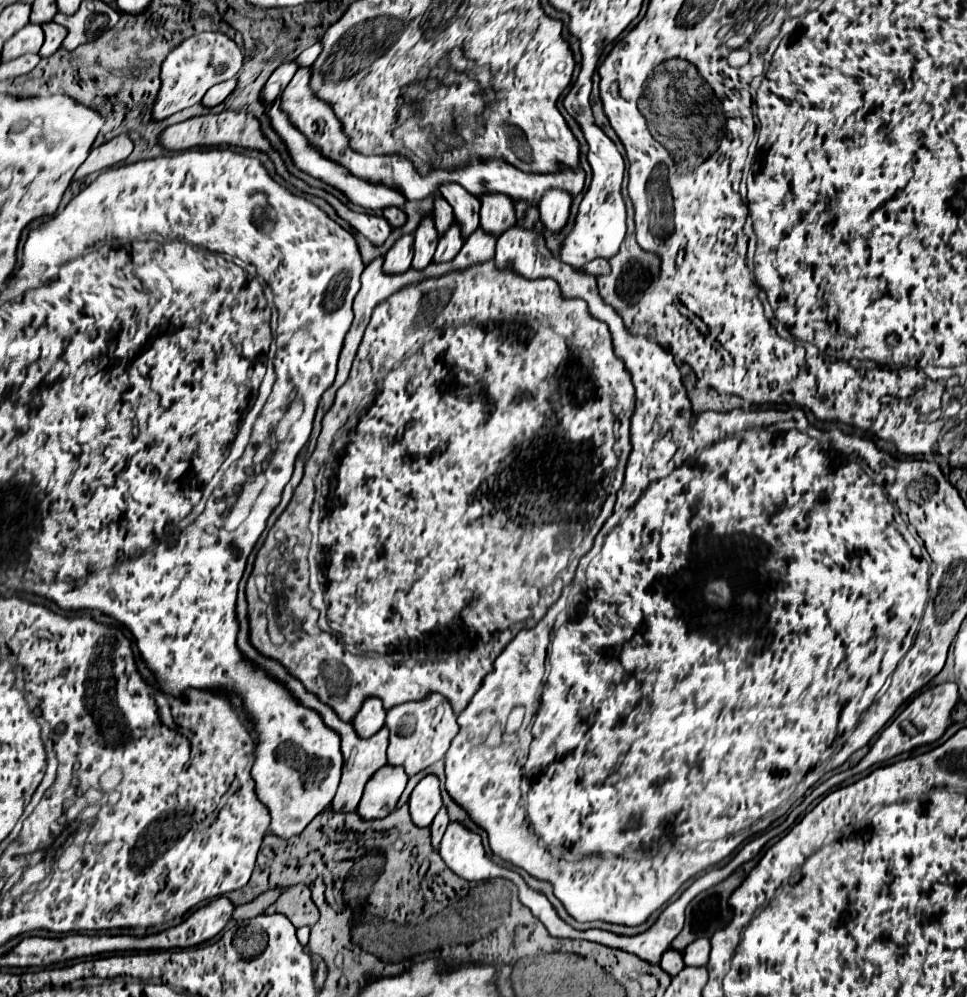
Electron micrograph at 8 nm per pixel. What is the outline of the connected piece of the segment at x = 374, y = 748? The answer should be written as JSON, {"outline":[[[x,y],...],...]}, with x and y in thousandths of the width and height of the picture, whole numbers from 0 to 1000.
{"outline":[[[302,681],[300,683],[300,689],[304,699],[312,699],[312,703],[308,703],[312,709],[319,709],[319,711],[325,711],[331,715],[335,727],[339,727],[341,731],[345,731],[350,737],[352,737],[352,751],[354,751],[354,759],[356,759],[356,767],[354,767],[354,781],[352,781],[352,787],[350,787],[350,793],[347,793],[347,799],[343,803],[343,811],[345,813],[354,813],[354,815],[362,815],[362,813],[368,813],[370,809],[370,803],[374,799],[374,793],[376,793],[376,787],[378,783],[393,771],[397,769],[401,763],[399,763],[399,749],[401,749],[401,731],[395,729],[391,733],[391,737],[385,737],[383,741],[370,741],[368,735],[366,735],[366,729],[362,725],[356,725],[352,723],[343,711],[339,707],[335,707],[333,703],[329,703],[329,699],[325,699],[323,695],[319,695],[312,685],[308,681]]]}

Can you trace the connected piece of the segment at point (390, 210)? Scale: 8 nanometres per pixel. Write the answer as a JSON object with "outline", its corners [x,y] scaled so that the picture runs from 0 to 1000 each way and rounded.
{"outline":[[[399,208],[395,212],[395,216],[397,216],[399,222],[403,222],[405,228],[414,228],[414,226],[420,224],[420,216],[418,216],[418,212],[414,208]]]}

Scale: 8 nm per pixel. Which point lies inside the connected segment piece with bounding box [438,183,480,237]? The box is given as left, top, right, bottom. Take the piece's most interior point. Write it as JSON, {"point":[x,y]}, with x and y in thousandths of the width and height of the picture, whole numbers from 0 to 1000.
{"point":[482,207]}

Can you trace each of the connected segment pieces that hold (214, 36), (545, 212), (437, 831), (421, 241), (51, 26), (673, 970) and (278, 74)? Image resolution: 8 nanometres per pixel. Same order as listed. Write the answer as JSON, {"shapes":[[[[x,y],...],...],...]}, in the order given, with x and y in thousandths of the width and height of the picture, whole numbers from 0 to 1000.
{"shapes":[[[[205,33],[205,35],[194,37],[184,47],[180,47],[168,63],[168,73],[165,73],[168,87],[155,111],[157,121],[170,121],[172,117],[184,111],[207,103],[211,93],[219,85],[244,77],[248,67],[250,67],[250,51],[232,33]]],[[[569,190],[560,196],[556,208],[558,208],[558,220],[569,232],[579,232],[589,216],[589,194],[581,190]]],[[[457,809],[455,815],[451,817],[449,825],[445,827],[445,834],[447,834],[447,850],[449,850],[449,852],[455,850],[455,844],[457,844],[457,838],[459,838],[461,829],[463,829],[463,817],[461,817],[461,811]]],[[[445,216],[436,218],[432,230],[428,232],[428,270],[436,270],[447,262],[449,250],[453,246],[453,232],[449,228],[449,220]]],[[[56,21],[52,23],[43,23],[41,25],[46,31],[46,45],[41,49],[41,57],[52,57],[54,53],[58,53],[68,37],[68,29]]],[[[691,952],[687,958],[685,958],[685,964],[683,964],[683,970],[693,978],[701,978],[705,972],[707,972],[707,964],[705,964],[705,958],[697,952]]],[[[302,61],[302,63],[292,63],[281,75],[279,75],[279,81],[287,81],[287,83],[300,83],[300,79],[304,77],[304,73],[308,71],[308,63]]]]}

